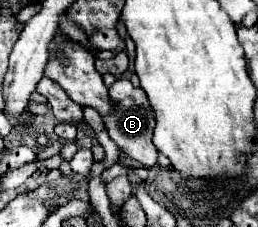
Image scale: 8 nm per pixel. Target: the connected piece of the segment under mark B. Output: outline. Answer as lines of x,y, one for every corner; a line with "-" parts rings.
117,79
111,87
109,87
109,95
111,99
117,103
117,107
113,109
111,115
103,117
103,123
109,131
109,137
117,143
117,147
133,161
137,161
143,167
153,167
157,163
157,149
151,141
153,137
153,127
155,127
155,117
153,117
153,109
149,105
149,99
145,95
145,91
139,87
133,87
129,79

